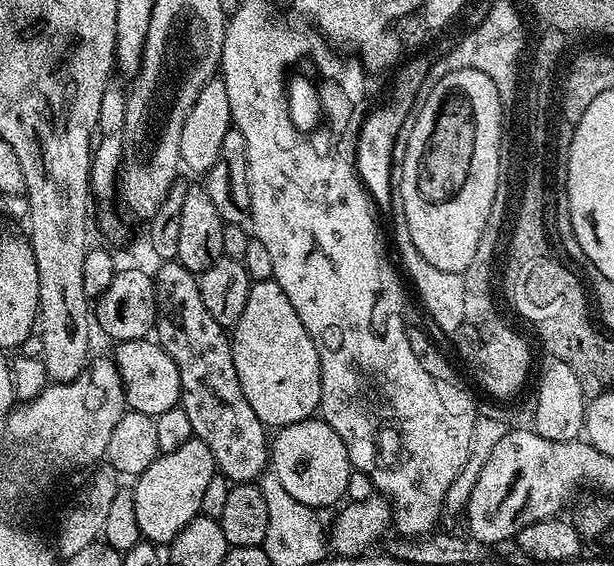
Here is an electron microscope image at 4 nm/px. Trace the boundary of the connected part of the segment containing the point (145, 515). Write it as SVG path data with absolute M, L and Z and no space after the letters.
M190 438L186 445L177 451L161 453L142 474L135 476L136 487L131 488L134 501L134 517L138 519L138 529L147 542L159 544L160 535L165 541L171 540L193 518L201 514L202 492L210 485L213 475L217 474L216 462L198 438Z

